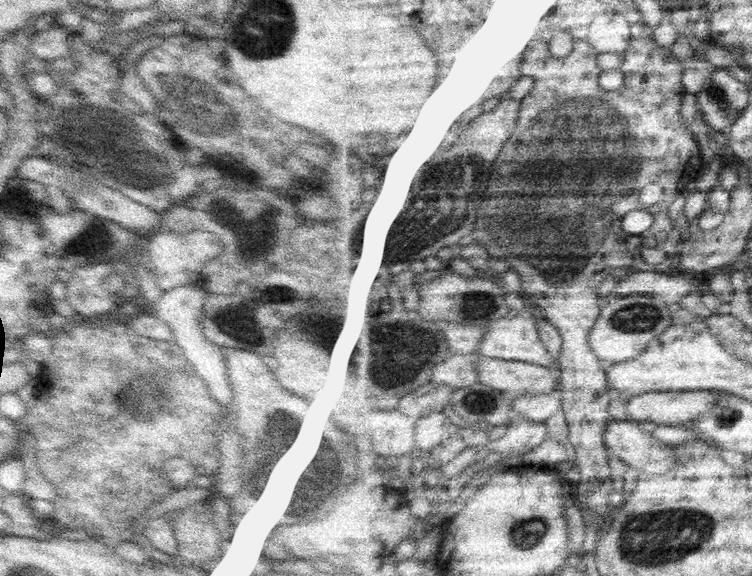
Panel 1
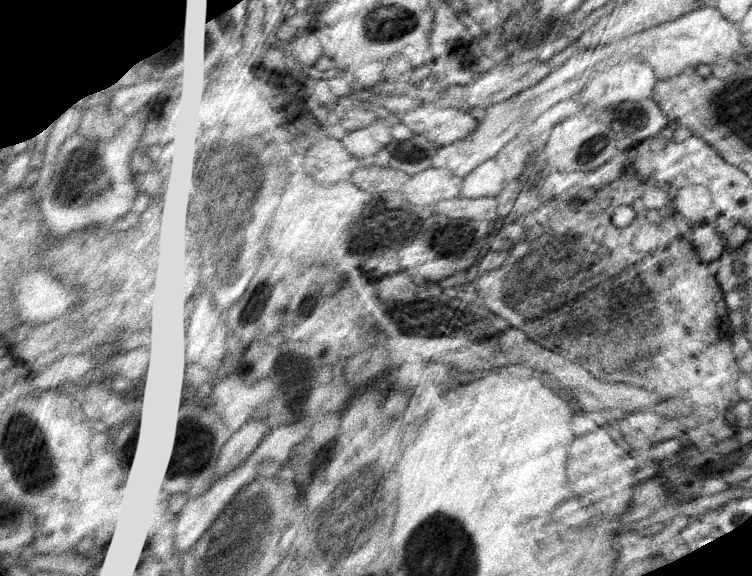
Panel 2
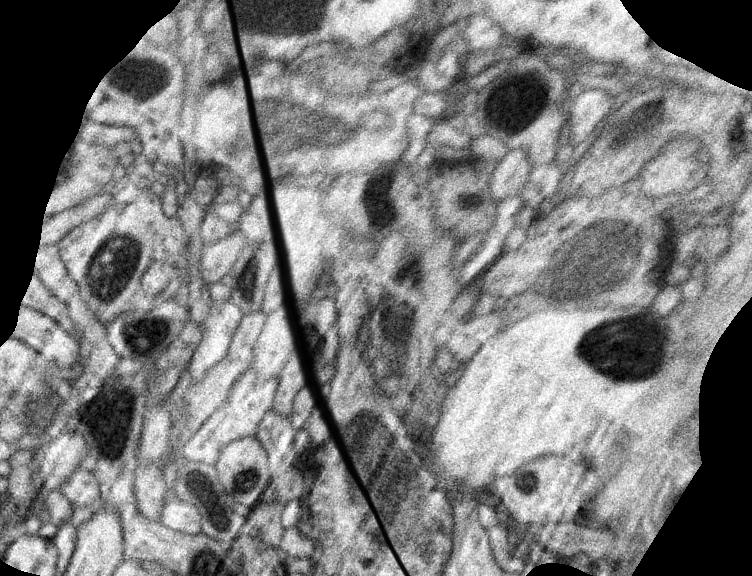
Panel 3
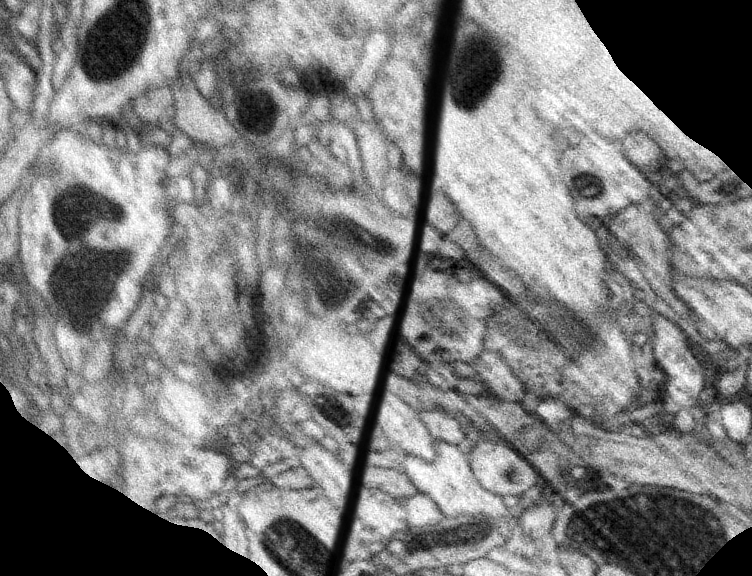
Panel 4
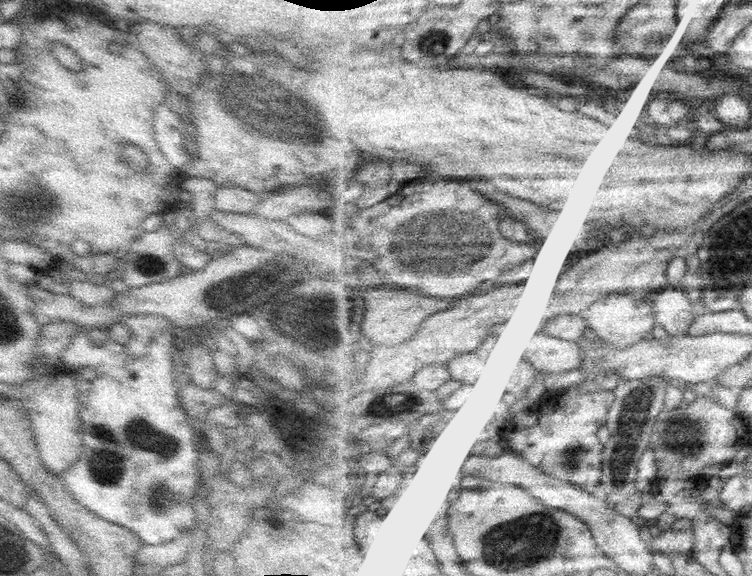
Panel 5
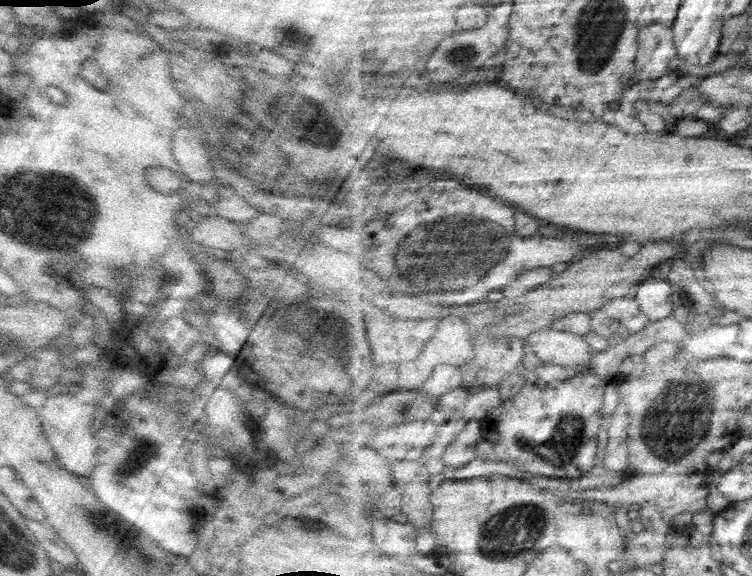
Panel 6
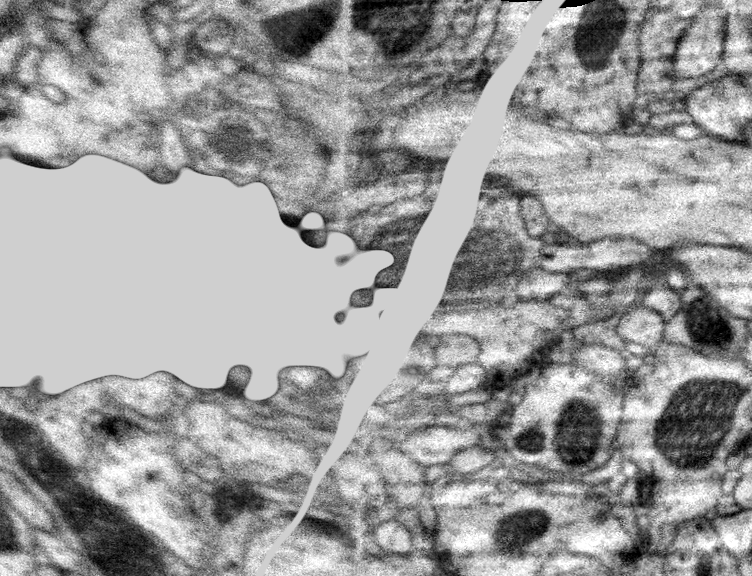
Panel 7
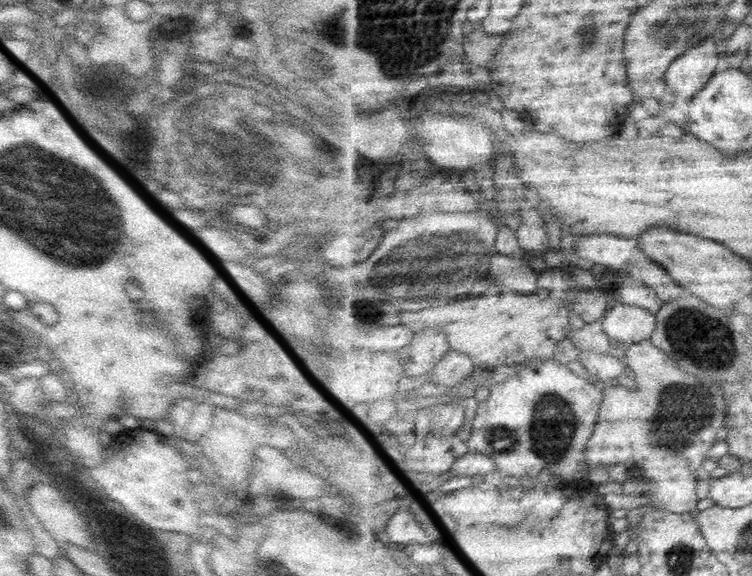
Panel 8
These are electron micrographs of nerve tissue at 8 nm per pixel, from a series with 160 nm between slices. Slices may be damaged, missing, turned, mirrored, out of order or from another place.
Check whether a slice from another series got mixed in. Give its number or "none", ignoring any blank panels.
none

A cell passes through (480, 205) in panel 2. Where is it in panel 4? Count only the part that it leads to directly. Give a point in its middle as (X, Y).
(443, 427)

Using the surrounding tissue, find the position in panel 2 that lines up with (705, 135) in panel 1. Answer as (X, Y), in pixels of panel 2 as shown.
(725, 281)

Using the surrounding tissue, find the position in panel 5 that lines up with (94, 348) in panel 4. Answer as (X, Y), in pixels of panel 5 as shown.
(214, 535)

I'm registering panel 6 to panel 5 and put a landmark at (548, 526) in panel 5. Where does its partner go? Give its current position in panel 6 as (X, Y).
(536, 519)

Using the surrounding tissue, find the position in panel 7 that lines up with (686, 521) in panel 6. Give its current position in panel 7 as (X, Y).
(700, 529)

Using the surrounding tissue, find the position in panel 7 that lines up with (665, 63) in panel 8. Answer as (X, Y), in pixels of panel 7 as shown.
(669, 62)

